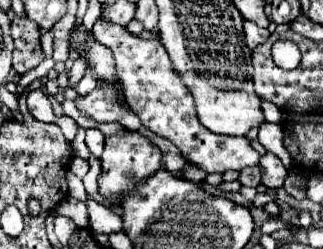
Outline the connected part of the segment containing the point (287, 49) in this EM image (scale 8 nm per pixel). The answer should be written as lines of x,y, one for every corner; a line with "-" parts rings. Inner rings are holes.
279,40
272,47
275,64
283,69
294,69
301,61
301,53
297,44
291,40

